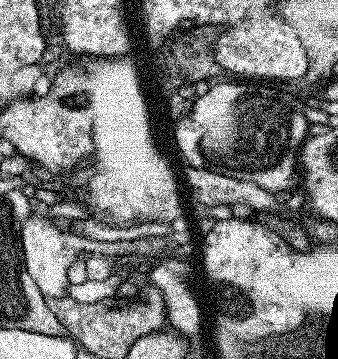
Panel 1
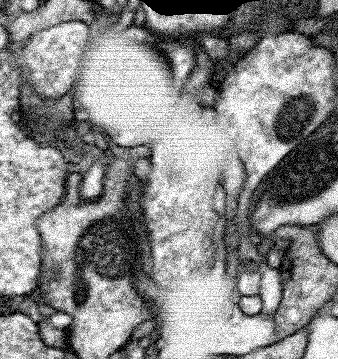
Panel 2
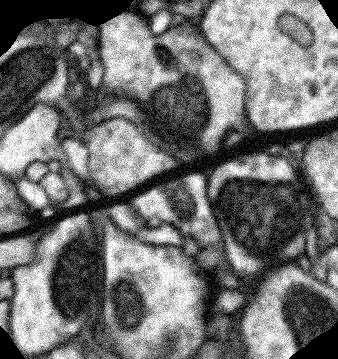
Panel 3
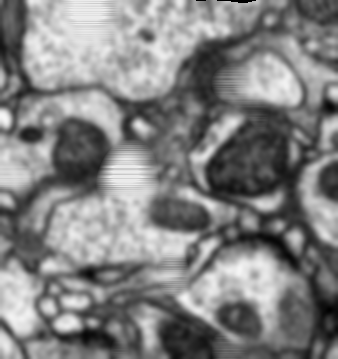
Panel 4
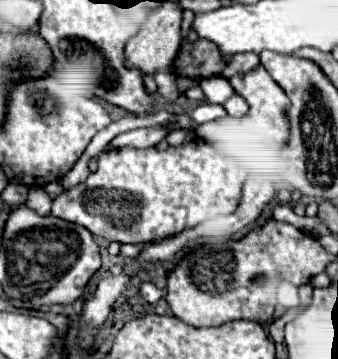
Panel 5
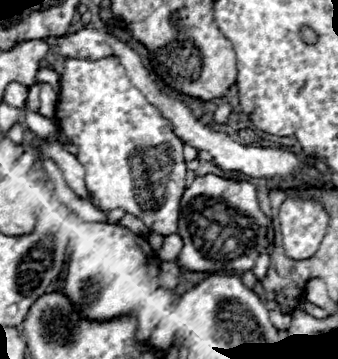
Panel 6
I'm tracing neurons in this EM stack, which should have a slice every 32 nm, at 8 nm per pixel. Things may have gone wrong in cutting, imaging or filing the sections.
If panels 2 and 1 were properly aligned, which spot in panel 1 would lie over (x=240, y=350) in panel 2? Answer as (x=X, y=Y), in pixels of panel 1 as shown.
(x=31, y=270)

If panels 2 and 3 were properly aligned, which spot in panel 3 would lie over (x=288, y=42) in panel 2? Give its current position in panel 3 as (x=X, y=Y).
(x=183, y=357)

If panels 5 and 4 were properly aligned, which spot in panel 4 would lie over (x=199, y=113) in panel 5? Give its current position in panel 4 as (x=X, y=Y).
(x=86, y=301)

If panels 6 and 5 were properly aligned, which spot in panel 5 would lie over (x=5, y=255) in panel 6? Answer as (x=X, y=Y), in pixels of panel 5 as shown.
(x=106, y=34)

